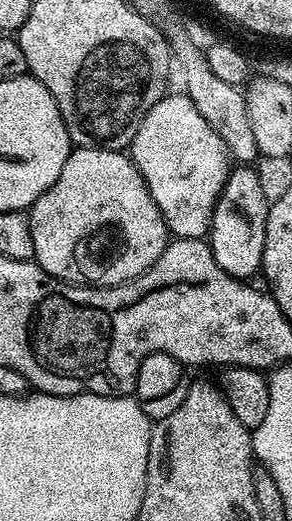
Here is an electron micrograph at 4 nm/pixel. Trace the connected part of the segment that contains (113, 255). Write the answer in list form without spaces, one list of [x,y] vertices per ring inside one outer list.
[[[100,148],[71,149],[56,184],[48,188],[34,205],[29,207],[33,261],[44,272],[73,286],[119,286],[121,282],[140,276],[166,250],[168,231],[166,221],[148,192],[148,184],[142,173],[134,167],[134,159],[121,150],[101,150]]]

